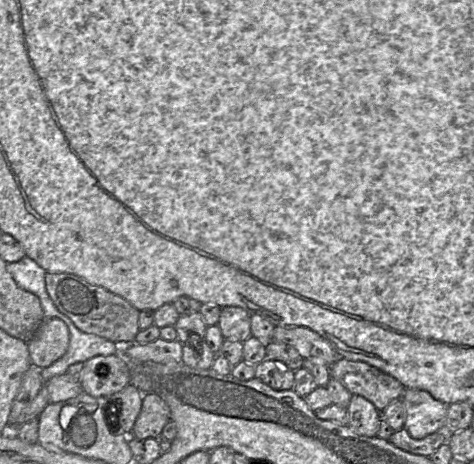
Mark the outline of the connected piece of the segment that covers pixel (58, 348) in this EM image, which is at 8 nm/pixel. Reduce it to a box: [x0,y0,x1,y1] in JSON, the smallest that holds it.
[27,319,69,369]

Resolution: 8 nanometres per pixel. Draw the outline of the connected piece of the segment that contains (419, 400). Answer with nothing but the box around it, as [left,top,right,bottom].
[401,389,447,438]

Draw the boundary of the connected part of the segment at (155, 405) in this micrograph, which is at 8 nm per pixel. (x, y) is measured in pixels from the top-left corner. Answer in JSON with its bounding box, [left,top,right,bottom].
[130,392,170,440]

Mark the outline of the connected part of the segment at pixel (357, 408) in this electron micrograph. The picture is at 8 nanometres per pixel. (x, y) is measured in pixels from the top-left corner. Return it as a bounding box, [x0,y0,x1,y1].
[347,395,381,437]

